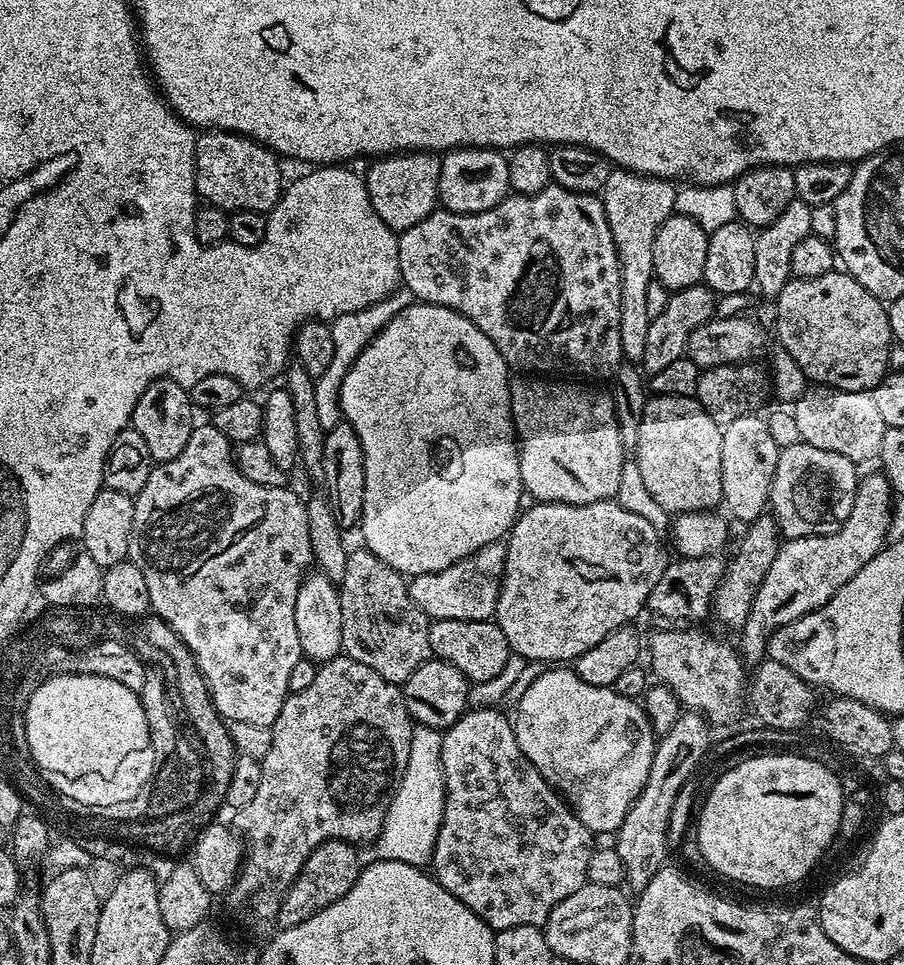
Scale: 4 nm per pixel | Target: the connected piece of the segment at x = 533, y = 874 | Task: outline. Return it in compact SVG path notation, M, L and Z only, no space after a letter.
M496 706L469 707L464 715L458 718L458 722L454 722L441 735L444 737L440 740L438 751L440 754L440 773L444 776L444 817L440 822L436 845L432 851L430 868L434 873L434 879L450 895L458 898L458 902L465 904L483 924L488 925L496 932L510 930L514 926L534 926L543 929L545 922L554 910L554 906L558 906L558 902L570 898L570 894L574 894L583 884L588 883L588 863L594 851L594 834L589 828L582 826L582 822L568 807L560 793L544 781L540 771L530 762L530 758L526 758L526 754L522 754L522 746L518 746L513 721L509 717L507 720L498 709L499 707Z

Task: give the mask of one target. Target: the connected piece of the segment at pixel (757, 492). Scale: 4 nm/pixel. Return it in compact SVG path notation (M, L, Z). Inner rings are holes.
M753 414L734 418L734 422L723 425L722 428L722 508L736 520L741 520L741 525L747 526L759 516L765 515L770 504L774 470L778 466L780 447L774 442L770 434L770 426L763 415Z

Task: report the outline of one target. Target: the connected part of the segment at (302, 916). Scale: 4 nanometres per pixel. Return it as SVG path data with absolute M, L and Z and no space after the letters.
M327 840L319 844L306 858L296 881L284 893L276 911L275 927L298 926L298 922L306 922L306 918L330 906L330 902L338 902L338 898L342 898L342 894L346 894L360 877L362 859L356 852L359 851L347 840Z

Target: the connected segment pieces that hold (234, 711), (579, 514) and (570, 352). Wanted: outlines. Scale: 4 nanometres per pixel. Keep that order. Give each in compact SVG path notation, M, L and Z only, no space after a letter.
M210 422L197 423L192 429L186 446L182 446L182 454L178 458L170 458L157 463L153 467L150 478L146 478L146 486L137 492L134 499L134 526L130 534L128 559L142 570L146 578L146 586L150 589L151 611L161 616L166 623L174 626L174 630L186 642L186 646L194 654L198 666L208 683L210 694L214 698L214 706L225 720L234 722L254 722L254 726L271 728L282 710L284 701L290 693L290 673L302 658L298 642L298 626L294 626L294 602L298 602L298 590L305 576L309 575L309 566L313 563L310 546L310 531L307 526L307 506L298 493L291 492L291 487L267 488L258 486L258 482L250 482L242 470L238 470L234 459L234 445Z
M615 499L599 500L589 504L542 504L539 502L531 505L533 508L525 507L512 524L512 531L506 537L504 544L504 577L500 583L500 593L496 603L496 614L494 622L506 634L506 642L509 649L517 656L523 656L525 661L552 660L548 662L574 662L590 646L598 646L602 638L606 638L614 630L631 625L632 619L641 611L645 611L648 596L658 586L665 568L668 567L669 557L664 557L664 544L661 533L646 522L641 515L632 514L618 504Z
M549 187L537 196L509 195L498 206L478 214L454 214L437 210L430 213L418 226L410 226L398 236L398 262L400 263L400 279L403 287L409 288L417 301L425 304L446 306L458 314L465 316L502 354L509 369L520 374L560 374L569 372L569 377L589 376L592 380L604 380L615 377L616 370L622 363L624 355L622 342L619 341L619 299L622 295L618 250L615 249L614 238L611 237L610 225L606 220L606 210L599 195L587 196L577 192L568 192L564 188Z

